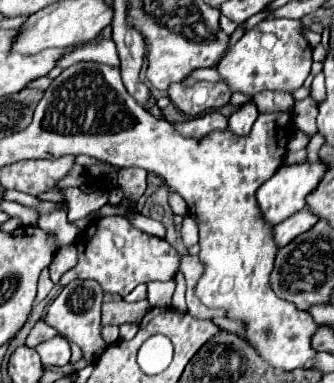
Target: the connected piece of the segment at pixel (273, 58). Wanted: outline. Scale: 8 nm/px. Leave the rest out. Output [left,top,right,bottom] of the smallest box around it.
[217,18,313,96]

